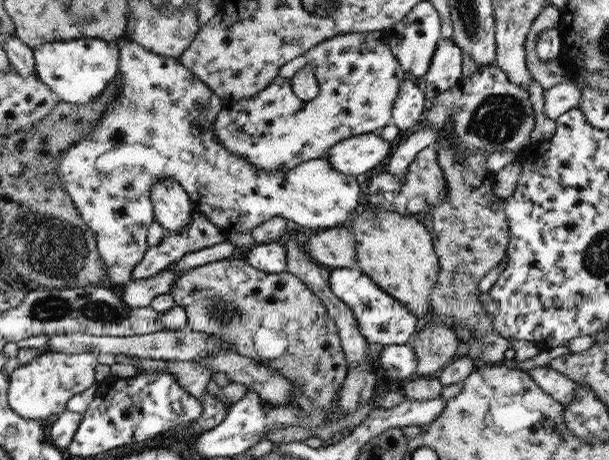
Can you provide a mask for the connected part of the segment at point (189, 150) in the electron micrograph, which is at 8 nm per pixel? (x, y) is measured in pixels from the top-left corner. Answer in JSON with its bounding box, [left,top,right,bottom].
[56,36,360,285]

